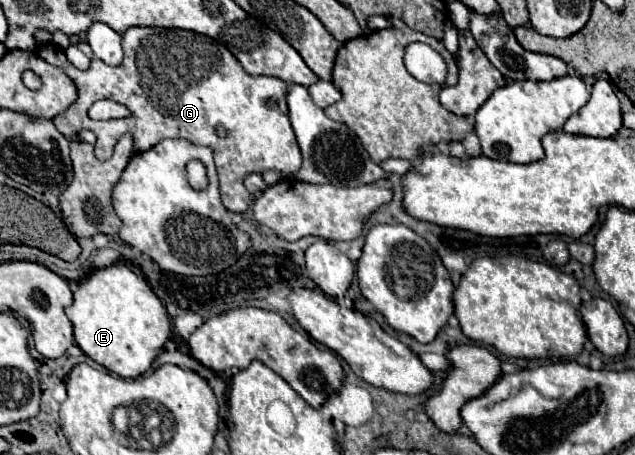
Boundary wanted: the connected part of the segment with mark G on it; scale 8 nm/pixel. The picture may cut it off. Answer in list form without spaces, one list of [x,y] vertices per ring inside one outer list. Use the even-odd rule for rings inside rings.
[[[133,26],[123,34],[123,50],[125,50],[125,58],[119,66],[109,66],[103,60],[93,58],[89,70],[81,72],[67,60],[65,52],[57,48],[55,44],[39,46],[37,54],[45,62],[61,68],[77,84],[77,90],[79,90],[79,98],[73,102],[73,106],[65,110],[63,114],[59,114],[57,118],[53,118],[53,124],[65,138],[75,136],[77,132],[81,132],[81,128],[95,132],[97,136],[95,154],[99,160],[107,160],[113,154],[117,140],[127,132],[133,134],[135,146],[141,152],[153,148],[157,142],[165,138],[183,138],[195,144],[209,146],[215,154],[215,164],[217,164],[219,184],[221,184],[221,200],[225,208],[231,212],[245,212],[251,206],[251,194],[247,192],[243,184],[243,180],[249,174],[263,174],[267,170],[275,170],[283,174],[285,178],[289,178],[301,168],[301,152],[289,122],[289,110],[285,106],[287,84],[283,80],[271,78],[271,76],[249,76],[223,44],[215,42],[209,36],[187,32],[187,30]],[[161,90],[165,90],[167,96],[161,98]],[[97,100],[115,100],[119,104],[125,104],[133,112],[133,116],[125,120],[107,120],[107,122],[91,120],[87,116],[87,110]],[[219,126],[223,126],[227,132],[223,138],[217,136],[215,132]]]

